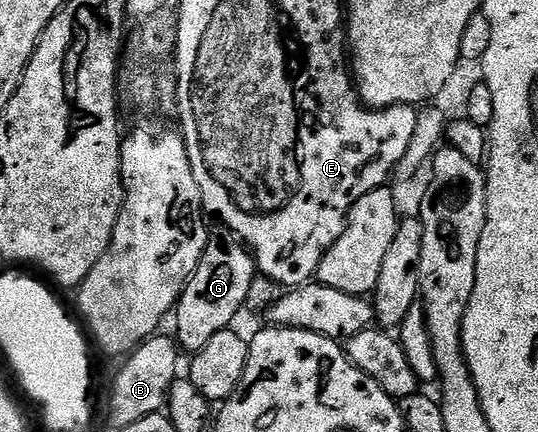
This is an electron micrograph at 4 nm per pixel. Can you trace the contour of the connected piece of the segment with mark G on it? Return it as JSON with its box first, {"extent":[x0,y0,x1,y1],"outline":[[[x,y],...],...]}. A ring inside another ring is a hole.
{"extent":[175,230,258,354],"outline":[[[232,230],[220,231],[214,231],[210,235],[195,274],[177,299],[175,339],[189,354],[203,350],[203,346],[207,346],[215,334],[226,331],[232,325],[229,323],[243,312],[247,290],[251,290],[251,282],[258,275],[257,262],[253,259],[252,252],[237,239],[237,233]]]}

